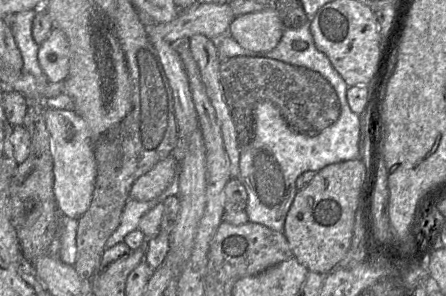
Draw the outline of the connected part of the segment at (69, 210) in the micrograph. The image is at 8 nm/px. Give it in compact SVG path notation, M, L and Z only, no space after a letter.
M46 107L45 119L52 140L54 195L62 217L78 219L89 208L97 176L90 133L84 118L74 110Z

